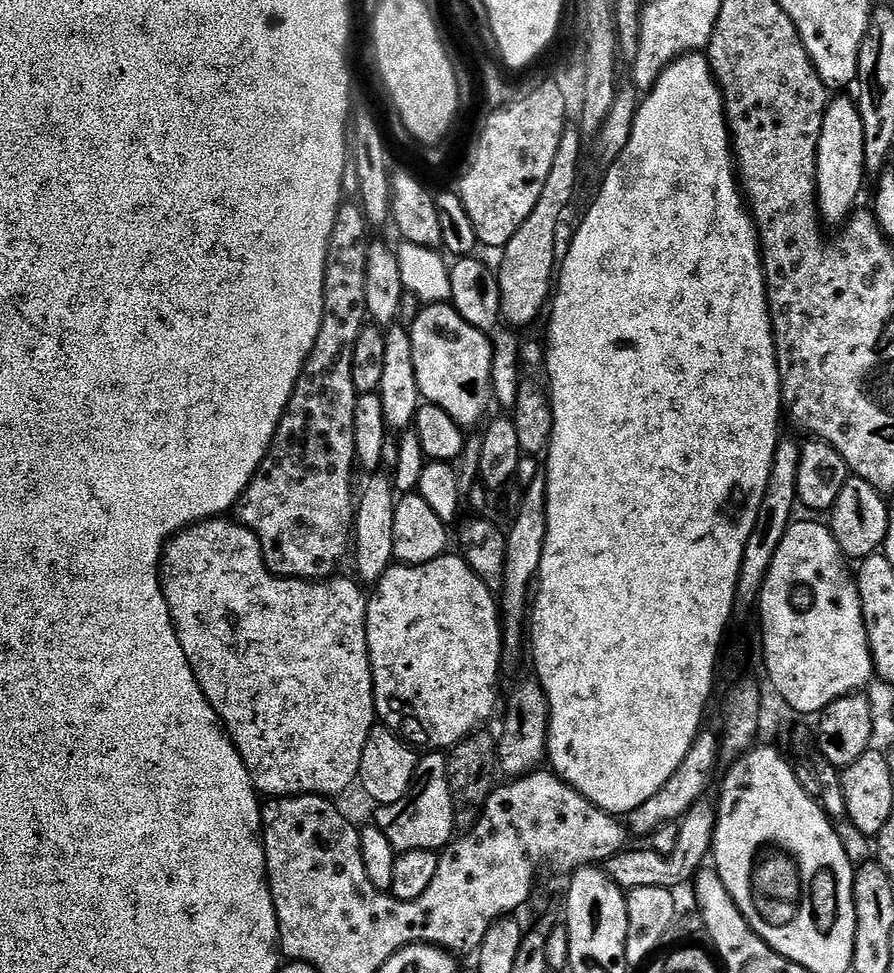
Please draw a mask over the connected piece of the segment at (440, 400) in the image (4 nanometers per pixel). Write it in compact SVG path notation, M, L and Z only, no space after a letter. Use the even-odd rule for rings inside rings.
M448 302L425 305L409 325L412 358L421 397L450 415L462 429L476 425L490 402L492 344Z

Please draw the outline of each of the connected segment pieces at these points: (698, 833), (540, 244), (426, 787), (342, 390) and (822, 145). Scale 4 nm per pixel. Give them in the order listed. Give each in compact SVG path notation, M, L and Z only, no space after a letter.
M693 810L683 817L678 824L679 836L676 848L671 852L667 862L652 858L651 851L627 849L620 852L614 858L605 861L604 871L609 879L618 885L623 891L629 892L640 888L666 888L669 890L695 877L703 860L707 859L712 846L712 834L715 828L715 817L708 814L702 816L699 811Z
M572 120L565 121L562 138L559 139L558 152L551 166L550 177L543 184L538 205L526 218L526 222L515 231L510 242L501 249L501 265L496 268L495 273L499 288L500 317L513 329L519 330L518 328L532 323L540 308L543 304L545 307L549 299L558 260L555 231L564 210L576 192L582 142L584 142L584 136L579 125Z
M432 750L416 762L410 790L398 802L375 809L375 827L386 834L386 842L397 852L436 852L448 847L457 831L456 810L448 785L448 757L443 751Z
M341 203L332 223L332 233L326 254L324 271L324 313L314 350L304 364L302 374L292 391L290 402L272 439L270 450L260 463L256 477L240 495L234 516L245 528L254 533L260 543L264 564L274 576L289 580L323 582L333 575L344 551L350 548L350 533L354 528L354 488L352 468L356 464L354 446L354 406L358 393L355 390L351 366L354 362L355 344L366 327L366 258L370 243L370 226L361 207Z
M840 94L836 101L824 110L824 121L816 147L816 174L814 177L814 203L818 216L825 225L840 226L847 221L857 207L860 186L866 181L864 155L862 154L862 120L855 100Z

